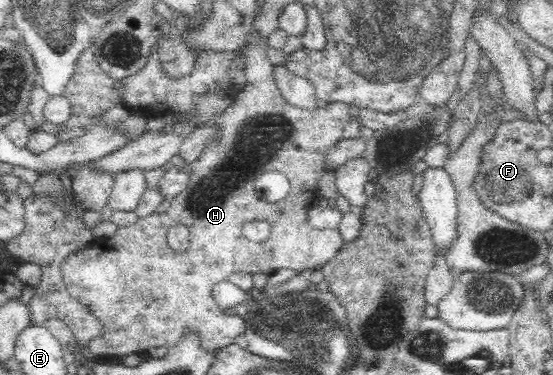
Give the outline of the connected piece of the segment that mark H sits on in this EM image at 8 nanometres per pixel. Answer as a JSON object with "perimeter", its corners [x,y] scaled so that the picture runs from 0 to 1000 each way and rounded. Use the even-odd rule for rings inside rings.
{"perimeter":[[[458,96],[447,107],[447,224],[387,325],[387,355],[394,363],[371,376],[358,421],[342,443],[336,504],[307,533],[311,549],[300,565],[278,563],[237,600],[215,603],[204,629],[172,643],[112,699],[114,749],[123,779],[183,859],[184,885],[159,917],[172,949],[212,955],[286,923],[307,928],[322,917],[336,880],[345,877],[360,880],[369,925],[380,936],[420,920],[423,904],[441,888],[445,867],[432,840],[405,837],[405,827],[392,816],[383,784],[391,755],[409,749],[423,725],[488,733],[506,715],[537,725],[579,715],[620,661],[609,611],[568,605],[557,565],[561,547],[577,528],[573,488],[588,456],[588,405],[620,371],[635,285],[600,275],[593,288],[542,291],[521,277],[492,211],[495,176],[483,149],[485,107],[461,107]],[[486,453],[510,459],[523,480],[526,507],[510,536],[476,539],[465,523],[463,475]],[[459,587],[488,600],[481,640],[454,643],[438,621],[441,597]],[[316,597],[331,597],[342,613],[342,648],[331,669],[311,664],[302,643],[302,613]]]}

